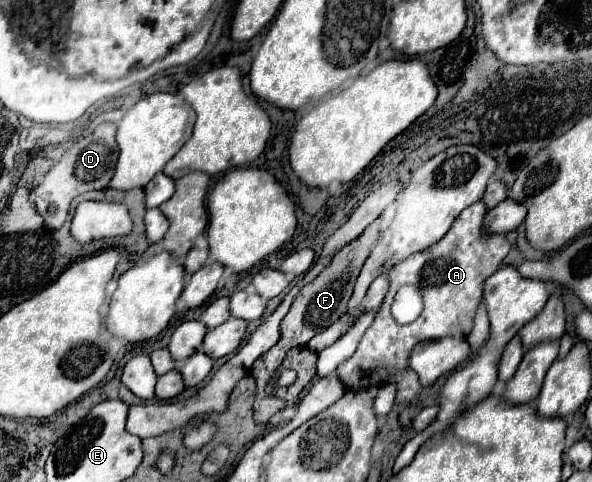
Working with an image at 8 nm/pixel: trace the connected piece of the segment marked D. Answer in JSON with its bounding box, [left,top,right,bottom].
[33,123,119,229]

